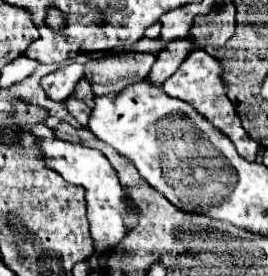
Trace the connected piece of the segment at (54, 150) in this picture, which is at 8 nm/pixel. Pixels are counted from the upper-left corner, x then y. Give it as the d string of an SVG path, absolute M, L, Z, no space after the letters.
M37 138L35 146L39 150L39 154L45 160L45 166L55 170L57 174L61 174L65 178L65 182L69 184L79 184L85 188L87 192L87 202L89 202L89 222L91 222L91 238L93 238L93 246L97 252L105 252L109 248L113 248L117 242L121 242L123 234L127 232L123 226L123 218L131 212L125 206L123 200L123 190L121 184L117 182L117 174L115 170L109 166L107 158L103 154L99 154L99 150L87 148L83 144L71 144L71 142L63 142L57 138Z

